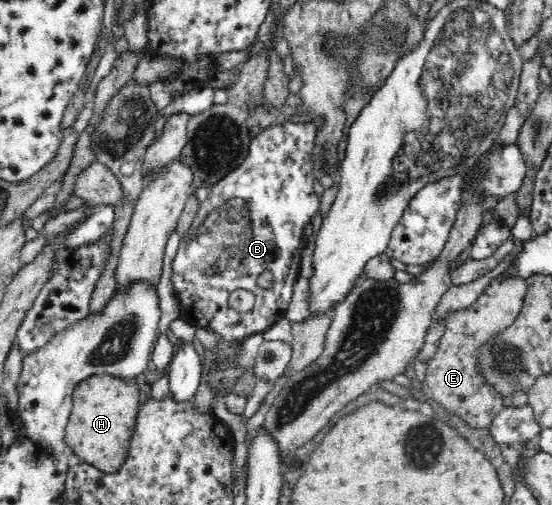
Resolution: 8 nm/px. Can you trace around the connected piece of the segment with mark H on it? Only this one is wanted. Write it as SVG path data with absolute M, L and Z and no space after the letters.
M102 374L80 382L71 395L73 407L65 430L65 441L72 449L74 458L104 474L111 475L120 470L128 455L132 424L140 406L139 388L133 382L118 381Z

